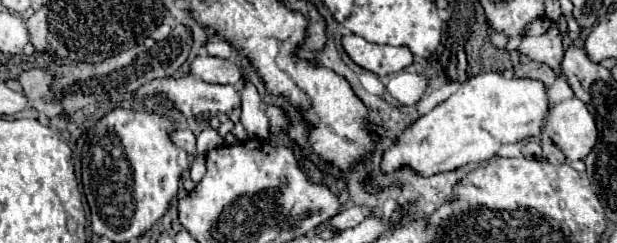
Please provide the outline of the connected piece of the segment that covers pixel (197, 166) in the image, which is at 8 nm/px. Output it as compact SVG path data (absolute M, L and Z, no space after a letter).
M196 155L192 167L190 167L190 173L192 173L192 181L198 183L202 177L204 177L204 171L206 171L206 163L204 163L204 155Z

